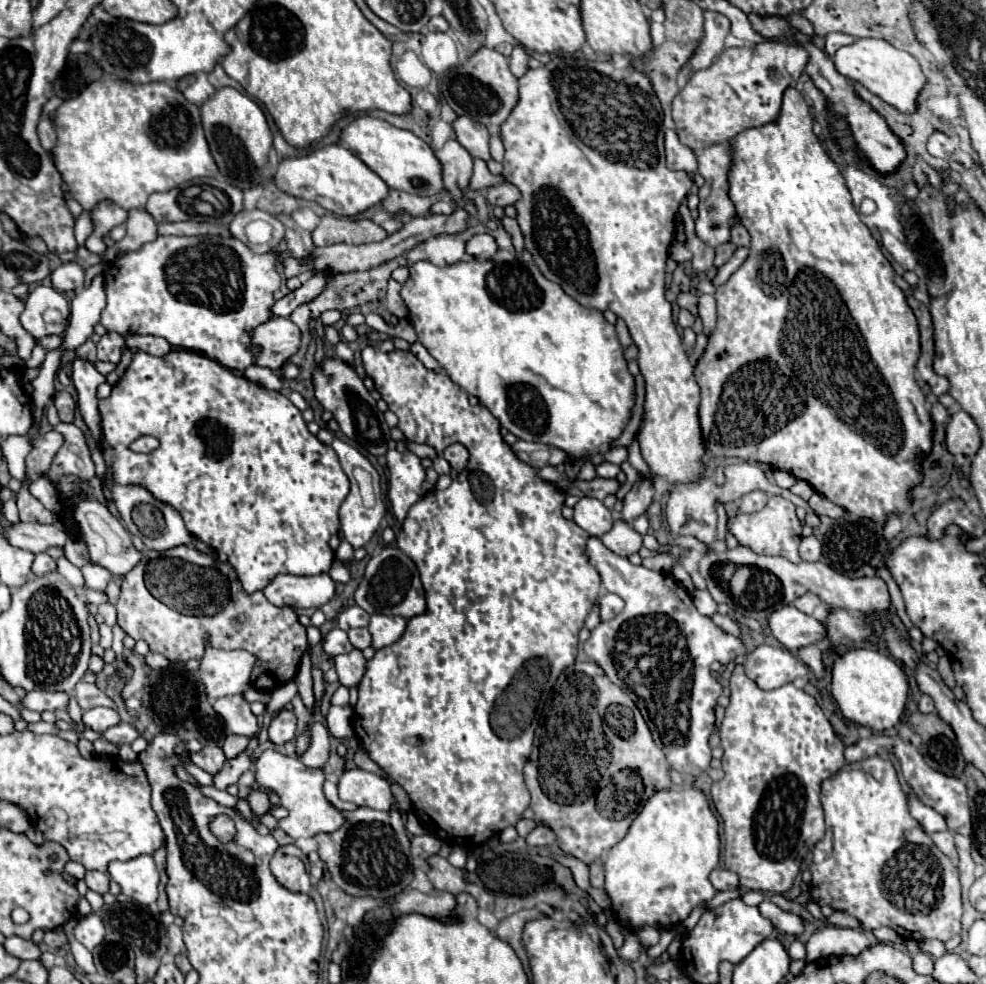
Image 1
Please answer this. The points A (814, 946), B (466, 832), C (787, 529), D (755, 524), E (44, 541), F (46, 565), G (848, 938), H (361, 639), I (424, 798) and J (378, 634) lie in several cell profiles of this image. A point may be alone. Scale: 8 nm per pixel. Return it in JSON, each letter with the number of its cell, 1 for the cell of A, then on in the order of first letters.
{"A":1,"B":2,"C":3,"D":3,"E":4,"F":5,"G":1,"H":6,"I":2,"J":7}

